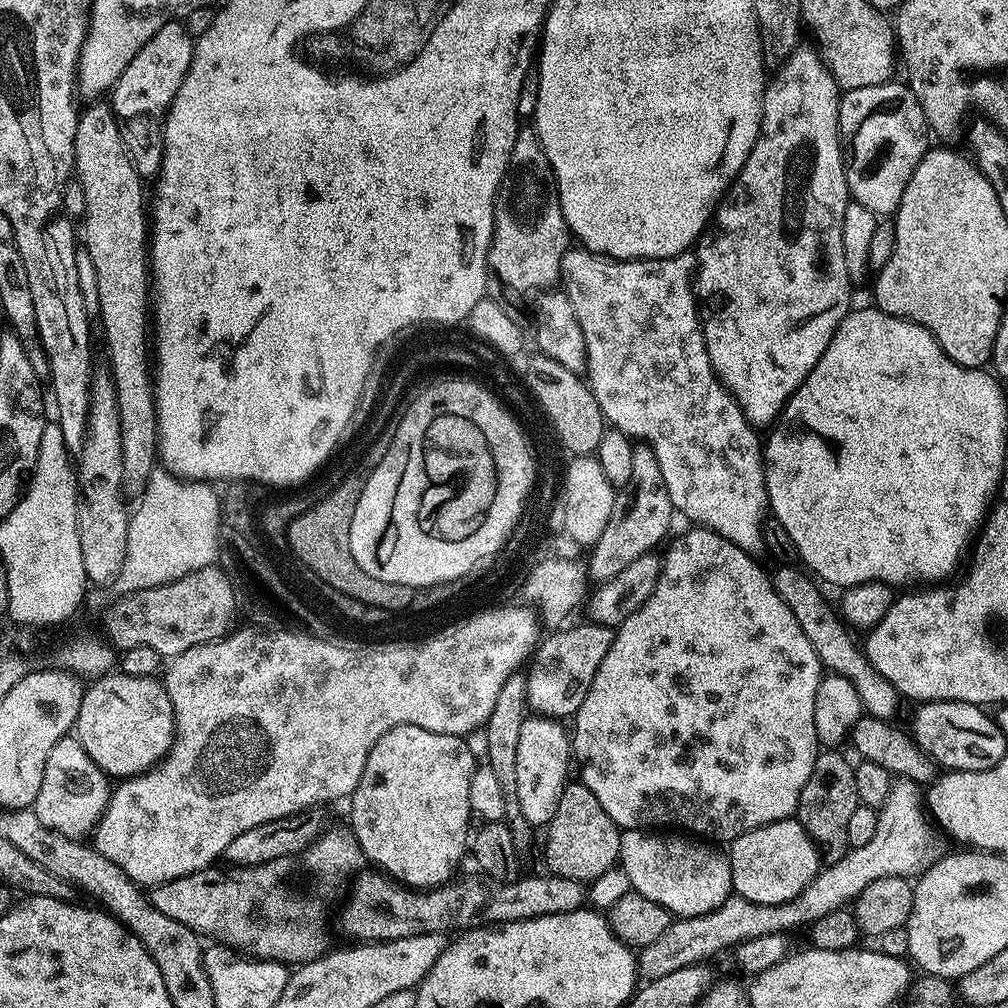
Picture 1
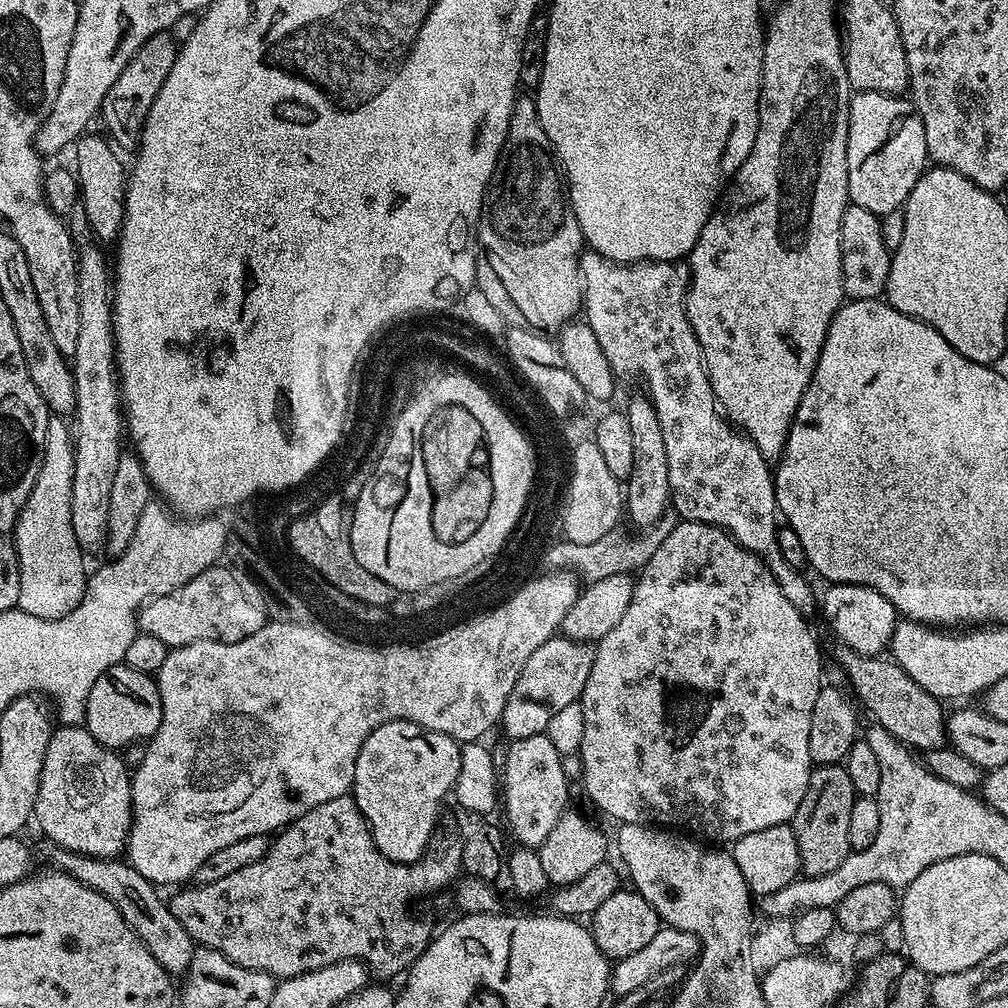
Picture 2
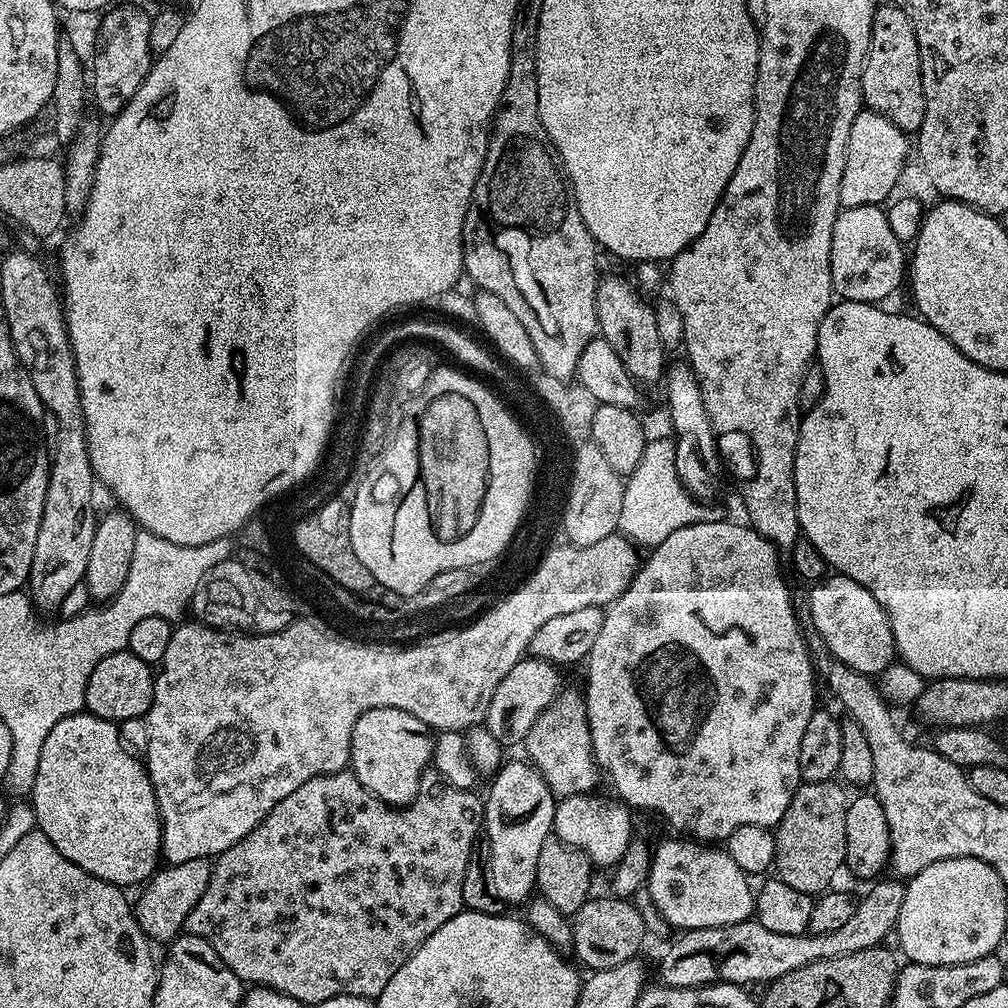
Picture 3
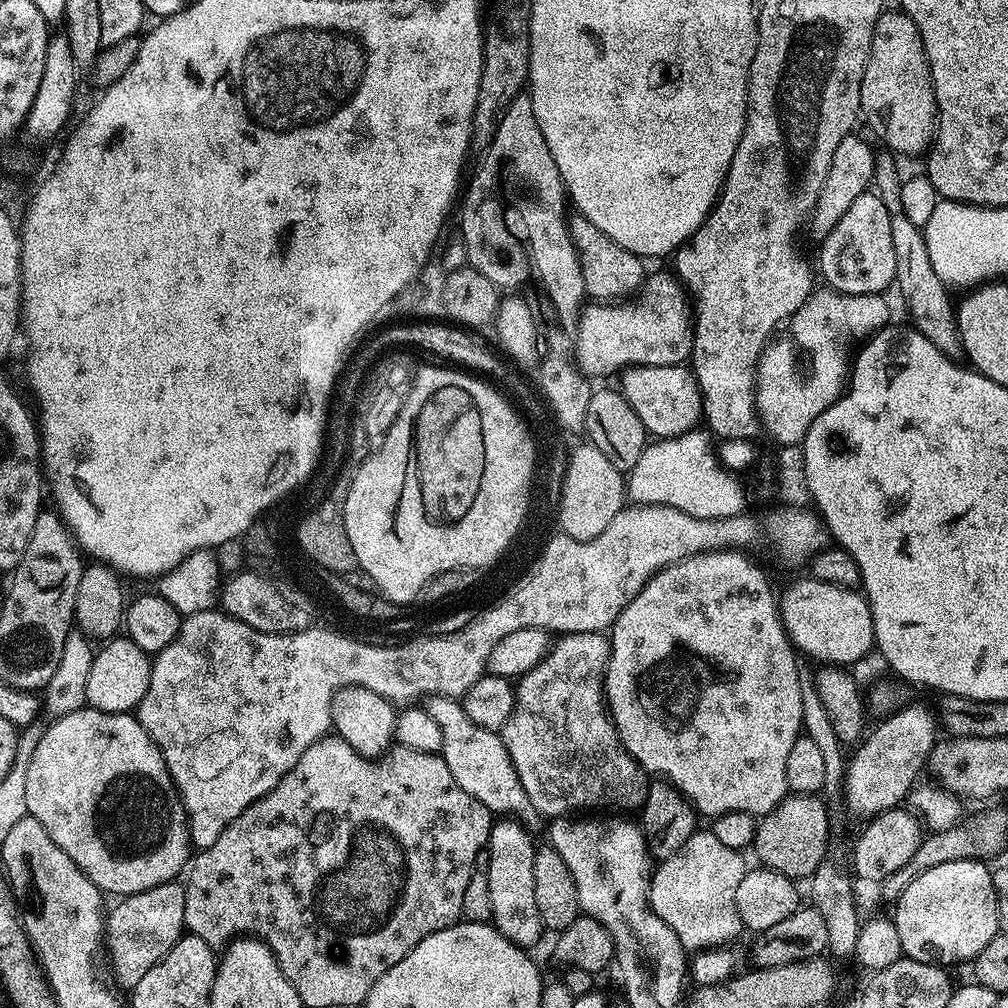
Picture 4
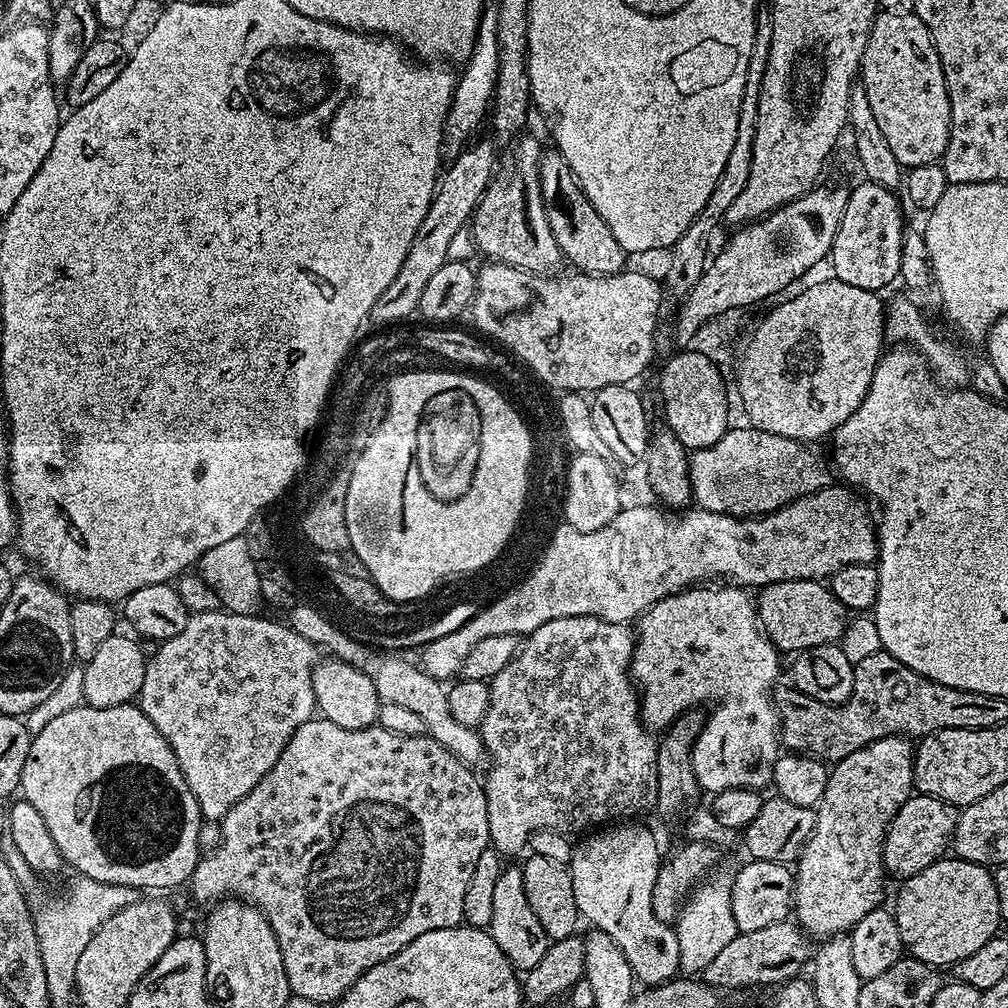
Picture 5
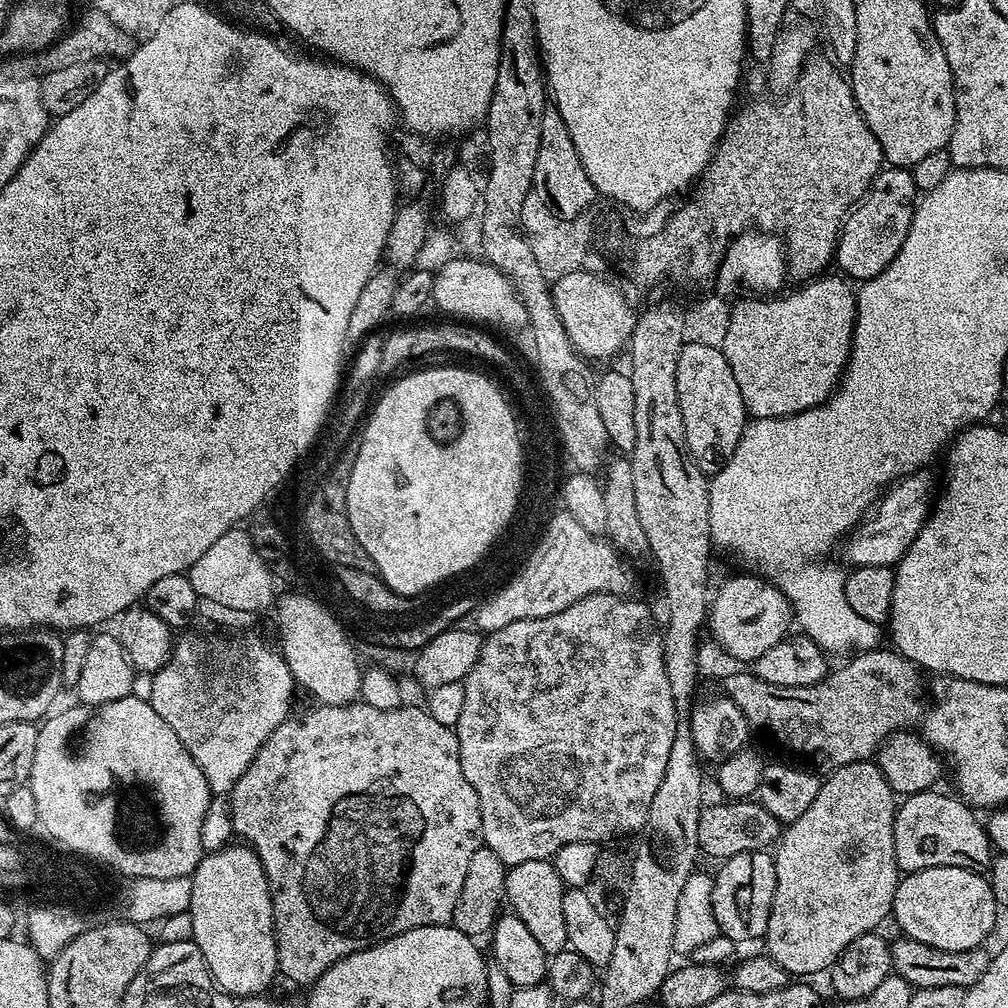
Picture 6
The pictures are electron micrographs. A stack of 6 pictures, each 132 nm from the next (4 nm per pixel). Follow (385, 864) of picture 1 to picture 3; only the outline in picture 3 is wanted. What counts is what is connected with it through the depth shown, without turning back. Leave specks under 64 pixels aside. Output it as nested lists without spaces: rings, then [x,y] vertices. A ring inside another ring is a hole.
[[[366,710],[352,727],[350,771],[384,804],[410,804],[420,791],[420,779],[433,763],[433,743],[434,736],[428,725],[414,718],[414,714],[406,714],[406,710]]]

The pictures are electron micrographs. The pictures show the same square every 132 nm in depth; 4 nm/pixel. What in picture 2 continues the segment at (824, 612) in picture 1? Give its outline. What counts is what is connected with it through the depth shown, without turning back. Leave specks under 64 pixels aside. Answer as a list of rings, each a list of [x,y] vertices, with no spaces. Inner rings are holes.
[[[841,644],[836,648],[834,656],[839,666],[880,728],[918,752],[945,747],[947,719],[941,701],[923,690],[895,661],[882,656],[862,656]]]

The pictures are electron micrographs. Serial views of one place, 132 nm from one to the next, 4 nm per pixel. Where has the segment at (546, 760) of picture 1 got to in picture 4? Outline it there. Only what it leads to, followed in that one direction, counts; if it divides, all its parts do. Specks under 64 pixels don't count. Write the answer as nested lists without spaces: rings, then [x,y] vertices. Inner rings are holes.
[[[516,818],[497,819],[488,839],[486,859],[490,902],[494,906],[491,923],[508,940],[525,950],[532,950],[546,929],[538,914],[538,902],[534,899],[534,854],[538,844],[532,841],[527,831],[529,829]]]

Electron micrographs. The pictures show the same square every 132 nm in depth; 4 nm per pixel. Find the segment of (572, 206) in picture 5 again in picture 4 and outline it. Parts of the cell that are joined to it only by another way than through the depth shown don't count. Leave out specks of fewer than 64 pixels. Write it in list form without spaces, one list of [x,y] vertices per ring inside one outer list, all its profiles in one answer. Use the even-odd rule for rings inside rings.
[[[573,215],[570,220],[572,241],[576,247],[576,253],[582,266],[582,278],[584,279],[584,291],[596,302],[624,302],[627,296],[632,296],[641,291],[646,283],[645,261],[635,256],[626,246],[618,246],[614,238],[602,234],[594,222],[590,222],[584,216]]]

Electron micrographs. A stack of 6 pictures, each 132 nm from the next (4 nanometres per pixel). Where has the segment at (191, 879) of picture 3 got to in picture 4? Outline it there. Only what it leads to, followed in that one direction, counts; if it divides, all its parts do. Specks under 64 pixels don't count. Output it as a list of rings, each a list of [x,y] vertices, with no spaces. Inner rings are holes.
[[[171,880],[145,892],[123,897],[120,904],[106,918],[106,944],[112,950],[116,970],[125,987],[131,988],[146,975],[185,935],[184,907],[186,888],[183,883]]]

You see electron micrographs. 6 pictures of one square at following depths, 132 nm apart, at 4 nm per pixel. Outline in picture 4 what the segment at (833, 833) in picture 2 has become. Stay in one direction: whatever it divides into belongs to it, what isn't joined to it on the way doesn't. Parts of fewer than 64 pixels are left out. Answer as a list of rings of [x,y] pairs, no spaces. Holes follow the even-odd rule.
[[[788,794],[765,812],[756,826],[757,861],[786,878],[807,881],[828,854],[828,808],[823,799],[816,794]]]

